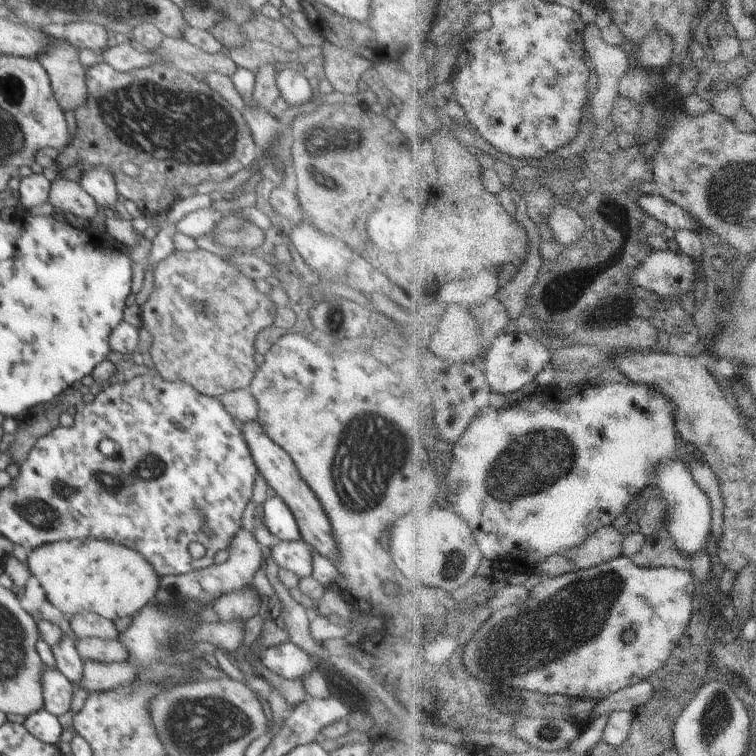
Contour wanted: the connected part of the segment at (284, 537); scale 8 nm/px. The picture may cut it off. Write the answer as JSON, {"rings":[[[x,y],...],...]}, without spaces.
{"rings":[[[268,496],[262,508],[264,522],[276,541],[298,541],[301,538],[295,516],[280,497]]]}

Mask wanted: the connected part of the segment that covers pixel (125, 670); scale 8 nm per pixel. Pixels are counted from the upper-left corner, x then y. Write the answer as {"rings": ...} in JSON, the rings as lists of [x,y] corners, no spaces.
{"rings":[[[88,660],[84,663],[82,680],[78,682],[80,688],[90,693],[100,693],[112,690],[122,684],[132,682],[138,676],[138,666],[134,668],[132,662],[120,661],[117,663],[102,664],[96,660]]]}

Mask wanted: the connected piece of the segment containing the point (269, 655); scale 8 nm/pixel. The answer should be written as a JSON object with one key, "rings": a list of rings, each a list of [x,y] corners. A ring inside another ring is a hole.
{"rings":[[[289,641],[268,648],[261,656],[262,664],[268,670],[288,681],[308,676],[315,669],[310,660],[304,650]]]}

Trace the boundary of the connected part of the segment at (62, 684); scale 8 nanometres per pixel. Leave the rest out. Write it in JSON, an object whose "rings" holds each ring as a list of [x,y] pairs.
{"rings":[[[42,666],[42,690],[44,695],[44,706],[50,714],[62,716],[70,710],[72,694],[74,694],[73,683],[57,668],[46,668]]]}

